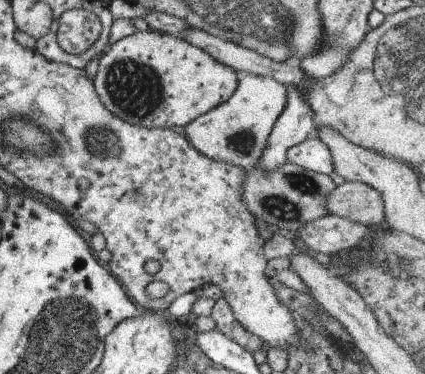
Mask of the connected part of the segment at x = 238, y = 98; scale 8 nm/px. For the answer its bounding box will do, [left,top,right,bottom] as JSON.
[185,74,287,172]

